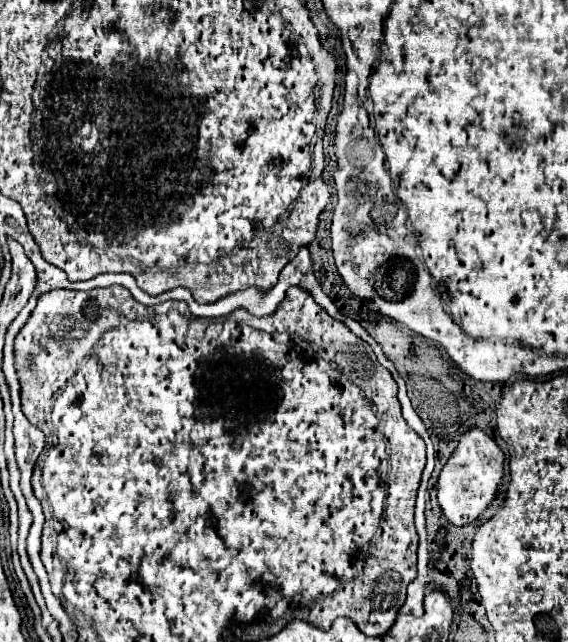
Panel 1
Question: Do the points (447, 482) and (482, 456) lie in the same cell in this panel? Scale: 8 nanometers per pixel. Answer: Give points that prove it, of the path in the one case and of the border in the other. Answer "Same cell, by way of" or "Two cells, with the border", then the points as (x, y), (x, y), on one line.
Same cell, by way of (457, 475)

